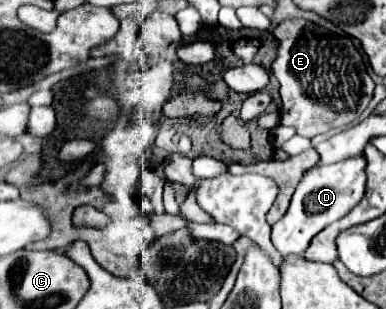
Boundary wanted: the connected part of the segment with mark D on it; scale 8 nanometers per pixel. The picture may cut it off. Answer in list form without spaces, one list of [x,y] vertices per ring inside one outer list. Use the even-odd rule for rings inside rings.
[[[356,155],[332,165],[322,165],[306,171],[292,195],[292,203],[286,215],[276,225],[272,225],[272,243],[276,251],[282,251],[282,255],[302,255],[316,233],[342,219],[352,207],[356,207],[356,203],[360,203],[364,195],[364,165],[366,157]]]

